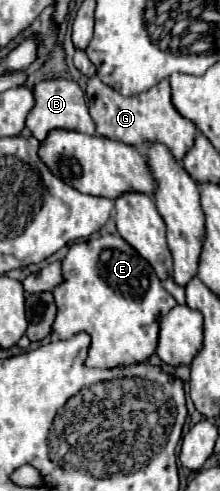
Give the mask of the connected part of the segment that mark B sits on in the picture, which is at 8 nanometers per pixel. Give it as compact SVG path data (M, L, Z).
M52 78L52 80L42 80L34 86L34 108L28 112L26 118L26 128L34 134L36 140L44 140L44 136L54 130L54 128L66 128L66 130L76 130L84 134L94 134L94 122L90 118L84 92L74 80L64 80L64 78Z

